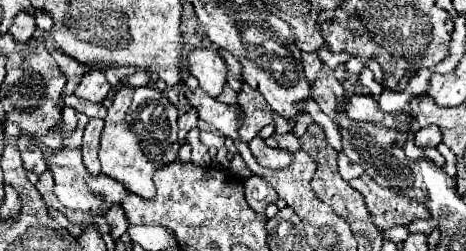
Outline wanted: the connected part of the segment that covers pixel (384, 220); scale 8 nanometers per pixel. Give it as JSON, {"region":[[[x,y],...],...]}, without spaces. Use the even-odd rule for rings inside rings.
{"region":[[[361,175],[349,181],[363,197],[365,205],[371,213],[373,225],[379,229],[389,229],[395,225],[409,225],[415,219],[429,219],[429,211],[425,205],[407,199],[401,193],[393,193],[381,185],[377,185],[369,175]]]}

